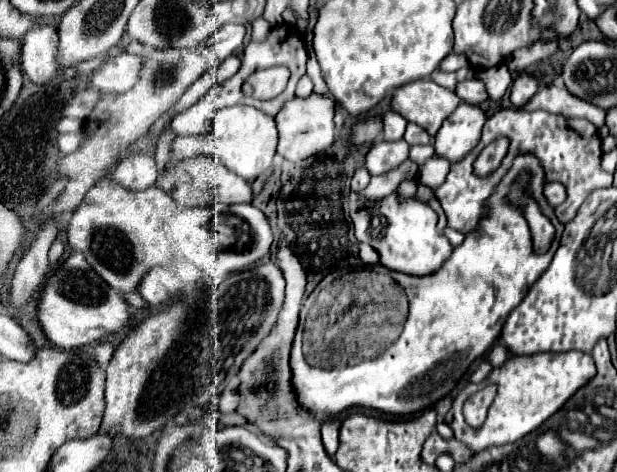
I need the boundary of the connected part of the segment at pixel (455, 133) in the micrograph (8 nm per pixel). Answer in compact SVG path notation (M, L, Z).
M465 102L459 104L459 108L443 122L435 136L435 156L449 160L451 164L465 158L465 154L477 146L485 120L487 118L479 106Z

